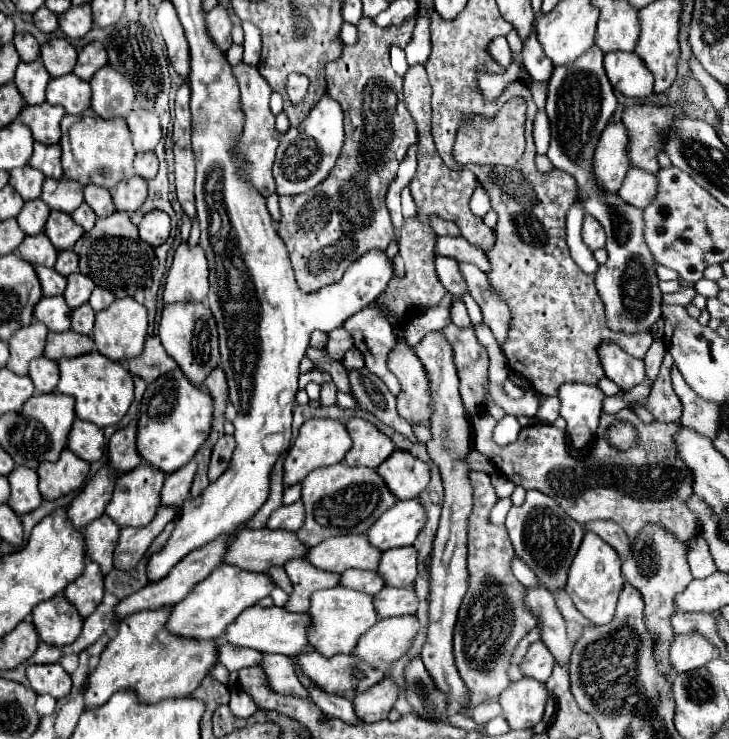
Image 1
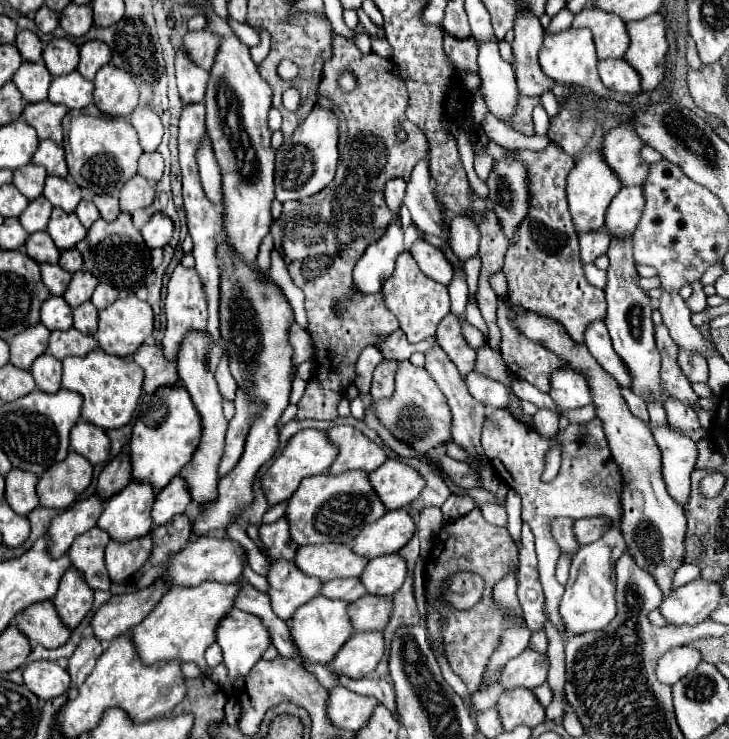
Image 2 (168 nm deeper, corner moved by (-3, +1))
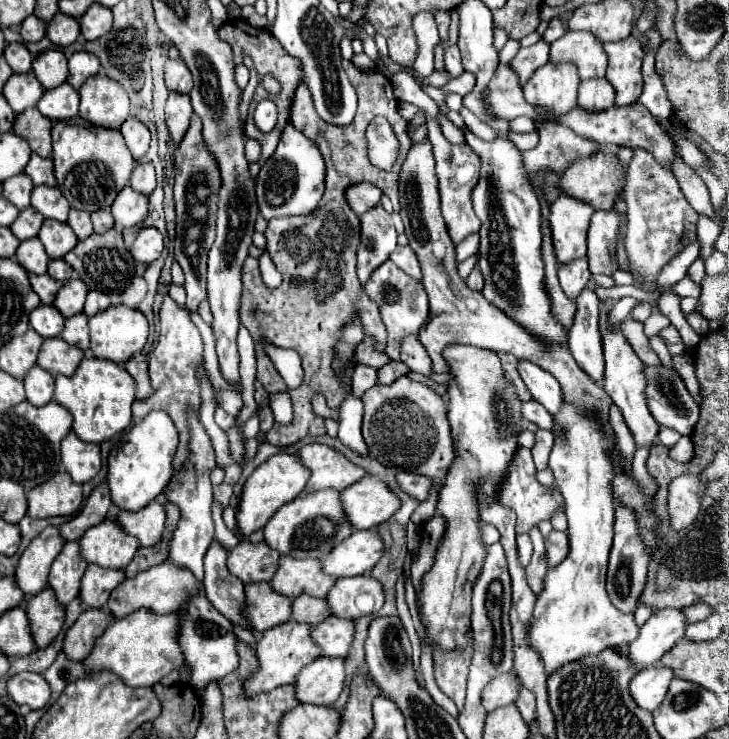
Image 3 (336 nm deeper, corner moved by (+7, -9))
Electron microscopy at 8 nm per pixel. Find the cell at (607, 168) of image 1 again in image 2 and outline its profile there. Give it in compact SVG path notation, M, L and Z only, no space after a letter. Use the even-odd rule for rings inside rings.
M594 151L590 155L582 155L574 169L570 171L568 185L566 185L566 195L568 195L568 207L570 215L574 221L576 233L588 233L588 231L598 231L604 227L604 215L606 209L612 201L612 197L620 191L620 181L616 181L616 173L608 169L608 165L602 161L600 151Z

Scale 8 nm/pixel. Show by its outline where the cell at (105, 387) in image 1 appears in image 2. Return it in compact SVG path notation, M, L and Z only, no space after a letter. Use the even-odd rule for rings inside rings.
M94 349L86 357L66 357L62 365L64 365L62 387L68 391L76 391L84 397L82 405L84 421L108 431L124 427L132 419L144 381L144 371L132 359L108 355L102 349Z

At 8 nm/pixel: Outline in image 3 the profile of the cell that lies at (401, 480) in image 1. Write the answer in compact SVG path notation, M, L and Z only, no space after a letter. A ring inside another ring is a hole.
M366 475L342 491L342 507L354 529L372 529L400 509L400 499L382 479Z

